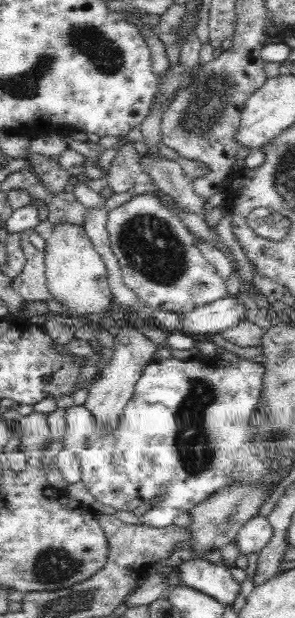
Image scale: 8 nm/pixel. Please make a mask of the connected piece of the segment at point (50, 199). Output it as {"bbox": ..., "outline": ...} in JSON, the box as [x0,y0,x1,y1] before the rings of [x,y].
{"bbox":[24,185,87,227],"outline":[[[42,185],[36,187],[24,187],[32,199],[44,199],[47,201],[49,209],[48,220],[56,225],[63,225],[63,222],[69,222],[70,225],[82,227],[86,226],[87,207],[72,193],[64,192],[58,195],[51,195]]]}

